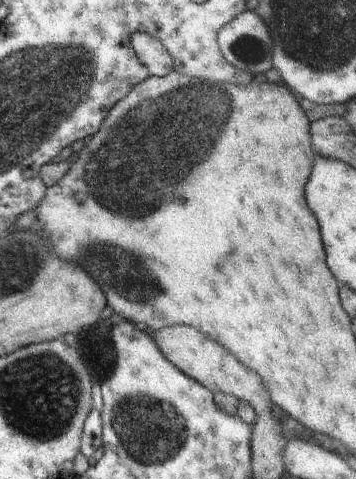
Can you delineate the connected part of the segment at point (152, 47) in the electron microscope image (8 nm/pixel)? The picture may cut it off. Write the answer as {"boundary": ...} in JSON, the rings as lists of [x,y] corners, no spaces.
{"boundary":[[[139,32],[132,37],[132,44],[139,60],[147,66],[150,75],[163,77],[175,70],[169,52],[163,48],[159,40],[151,38],[145,32]]]}

